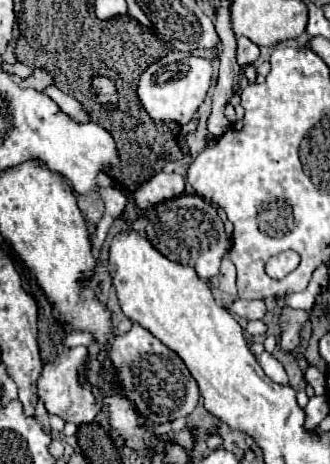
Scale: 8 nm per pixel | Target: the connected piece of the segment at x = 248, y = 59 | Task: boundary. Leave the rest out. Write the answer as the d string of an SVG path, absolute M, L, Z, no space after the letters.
M239 36L237 38L237 60L241 66L245 64L251 64L259 58L259 46L255 42L251 42L249 38L245 36Z

